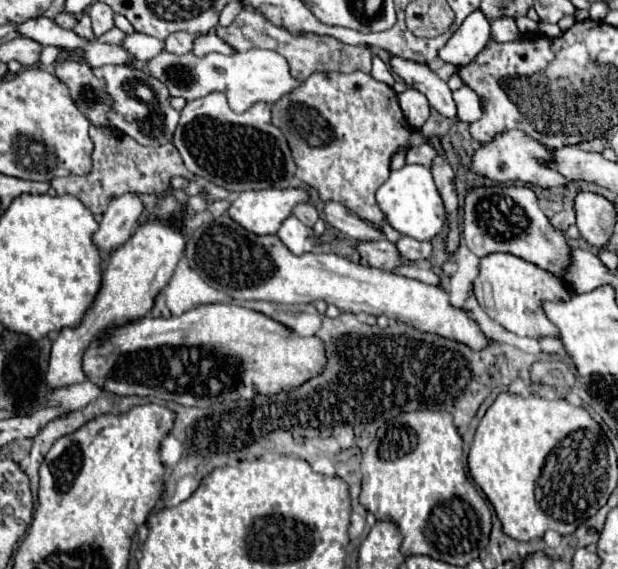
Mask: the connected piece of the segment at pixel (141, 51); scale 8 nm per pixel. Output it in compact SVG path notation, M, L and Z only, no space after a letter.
M132 33L132 35L126 35L122 47L130 55L134 55L136 59L148 61L164 49L164 41L160 41L156 37L150 37L150 35L144 35L144 33Z

